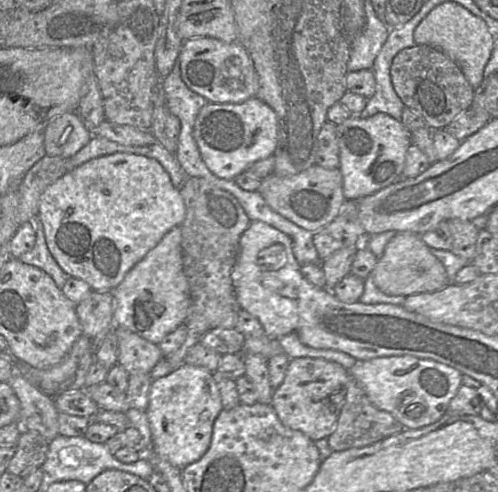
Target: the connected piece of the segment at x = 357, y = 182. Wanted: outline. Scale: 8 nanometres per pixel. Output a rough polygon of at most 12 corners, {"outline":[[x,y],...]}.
{"outline":[[385,113],[337,125],[346,200],[401,179],[412,133]]}

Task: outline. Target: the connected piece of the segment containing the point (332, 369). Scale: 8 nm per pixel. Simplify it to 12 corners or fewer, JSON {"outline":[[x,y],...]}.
{"outline":[[291,358],[271,406],[312,440],[335,430],[350,371]]}

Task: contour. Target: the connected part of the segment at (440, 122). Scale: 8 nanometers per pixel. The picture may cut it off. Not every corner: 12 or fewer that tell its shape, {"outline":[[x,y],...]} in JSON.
{"outline":[[441,50],[397,53],[390,76],[404,105],[434,130],[475,94]]}

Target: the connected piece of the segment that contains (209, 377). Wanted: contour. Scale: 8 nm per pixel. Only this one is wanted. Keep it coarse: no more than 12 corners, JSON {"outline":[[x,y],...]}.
{"outline":[[187,363],[151,382],[152,448],[183,469],[222,409],[213,372]]}

